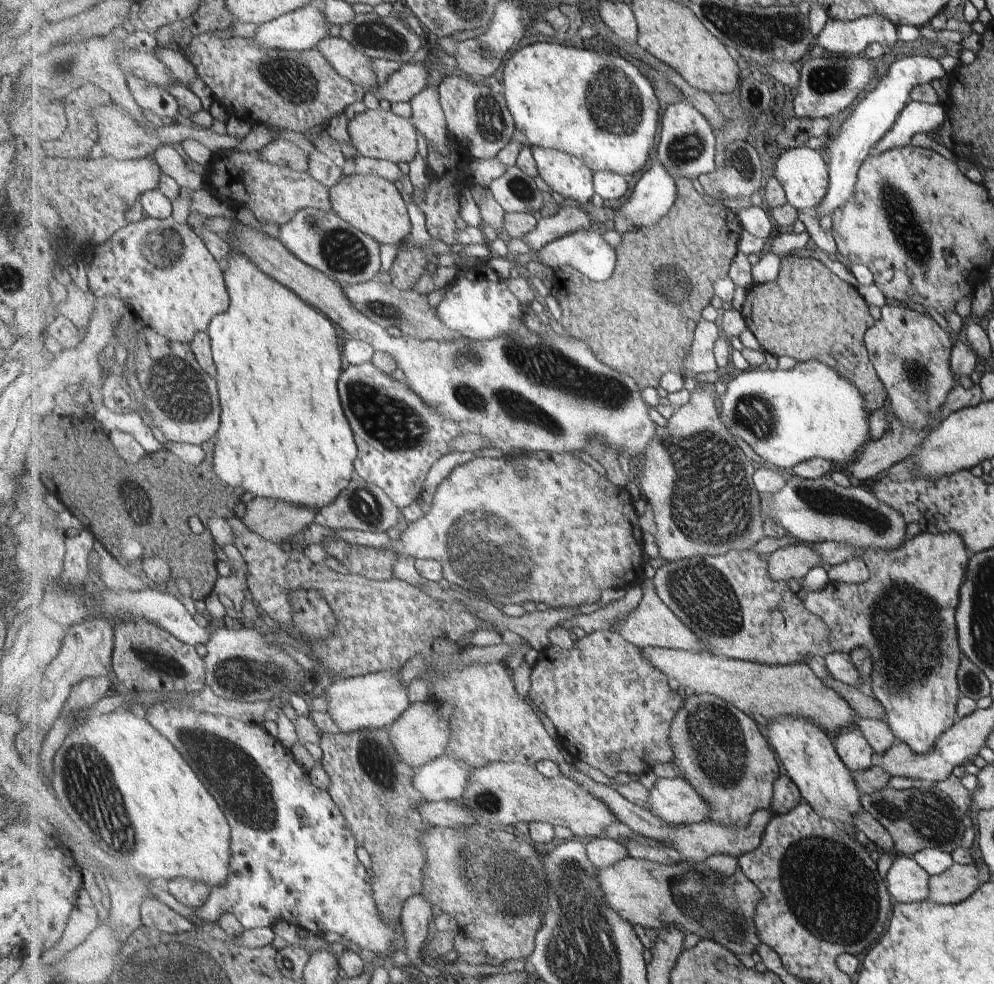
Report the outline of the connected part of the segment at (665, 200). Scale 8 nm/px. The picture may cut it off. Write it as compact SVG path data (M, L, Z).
M657 162L642 174L628 201L609 213L632 222L635 225L633 232L655 228L671 211L678 197L677 180L661 162Z

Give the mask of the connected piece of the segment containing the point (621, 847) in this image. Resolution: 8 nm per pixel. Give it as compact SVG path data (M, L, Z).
M590 838L586 841L586 850L589 852L589 858L593 864L599 869L611 868L615 866L617 862L621 862L630 854L625 845L621 842L617 842L613 838Z

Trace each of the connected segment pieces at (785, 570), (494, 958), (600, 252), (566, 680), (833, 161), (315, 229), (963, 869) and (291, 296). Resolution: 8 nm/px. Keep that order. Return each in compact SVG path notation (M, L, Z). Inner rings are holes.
M809 543L794 544L789 548L774 550L769 556L769 574L773 580L805 579L816 567L827 567L821 560L815 545Z
M479 826L475 828L443 828L431 827L421 836L421 844L427 850L427 866L423 868L423 898L429 900L433 907L438 907L443 913L454 917L458 922L464 936L471 940L483 940L485 952L493 964L503 964L504 961L529 959L536 952L537 934L544 928L545 916L549 915L550 906L546 903L549 900L549 874L545 872L545 856L537 852L537 844L533 840L525 840L517 831L503 830L502 826Z
M602 228L580 229L554 242L548 243L537 253L537 256L553 270L559 269L559 266L569 266L579 270L590 280L607 281L616 272L618 253L616 252L616 248L613 248L603 235Z
M603 630L591 635L586 635L580 641L577 641L571 650L564 650L558 646L550 645L548 648L540 650L538 659L532 666L533 672L531 672L529 699L534 704L534 707L544 713L554 725L558 732L558 741L570 758L578 759L579 761L583 760L583 762L587 762L587 764L603 770L610 779L615 778L619 772L626 773L627 775L634 774L639 778L639 776L651 771L651 768L655 766L657 762L670 764L676 762L673 742L671 742L671 728L686 699L681 699L681 696L679 696L676 691L671 690L671 686L669 686L669 682L667 682L667 676L665 676L661 670L657 670L657 668L645 658L645 654L641 652L639 647L628 642L621 634L615 631ZM611 754L619 756L617 762L621 762L621 764L611 764Z
M907 56L907 58L895 60L871 92L861 94L860 99L854 104L853 112L845 119L833 140L826 140L830 188L828 196L825 196L824 202L817 208L817 219L827 214L831 216L834 211L854 199L861 166L870 156L873 143L891 129L899 112L909 102L910 91L916 85L928 84L932 80L939 81L943 76L947 76L947 73L940 68L936 60L923 56Z
M301 210L293 220L280 227L279 240L302 262L327 274L342 286L371 281L376 277L376 272L381 270L379 243L342 220L333 210Z
M952 863L947 871L939 875L929 875L928 901L941 905L958 904L977 890L978 881L975 866Z
M234 248L236 256L227 262L225 268L228 290L232 297L232 304L229 311L218 315L210 324L208 329L212 341L212 354L218 369L217 383L220 394L220 430L214 441L214 466L219 478L232 488L241 487L253 497L272 499L297 507L315 509L317 512L335 503L338 497L350 486L353 470L356 471L360 448L356 442L352 426L344 412L344 405L341 401L339 381L341 370L341 346L337 339L337 330L333 322L319 309L315 309L305 300L302 300L292 289L280 284L276 279L269 277L260 270L258 265L251 263L238 249Z

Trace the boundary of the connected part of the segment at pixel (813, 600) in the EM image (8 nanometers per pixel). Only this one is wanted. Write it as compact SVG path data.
M946 531L945 533L929 533L920 532L915 537L905 538L900 546L897 548L889 548L888 550L881 550L881 548L871 548L863 554L863 558L870 569L870 580L865 584L845 584L843 582L832 582L825 590L821 592L811 592L807 590L807 596L803 598L805 608L813 612L817 618L821 618L833 638L833 648L837 651L851 654L857 646L865 646L871 652L873 658L873 673L872 673L872 688L873 697L883 710L885 710L885 718L887 718L887 727L891 730L891 734L895 736L896 741L905 742L917 754L926 754L933 748L935 740L939 736L944 735L946 731L953 725L953 718L955 718L955 702L959 698L957 692L958 684L955 684L955 670L959 664L959 648L957 648L956 635L956 620L955 611L957 607L957 598L960 598L960 587L965 577L965 568L968 567L969 553L965 550L964 542L959 533Z

